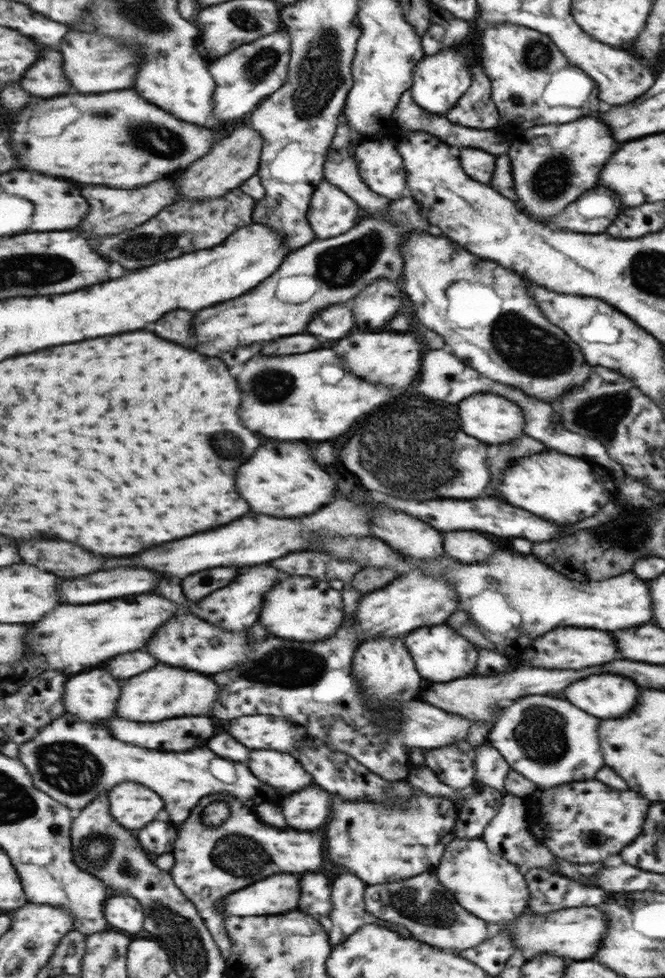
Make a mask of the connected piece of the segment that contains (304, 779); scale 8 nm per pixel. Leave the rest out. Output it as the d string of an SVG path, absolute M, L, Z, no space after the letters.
M275 750L251 752L251 772L263 782L281 790L303 790L314 782L313 775L299 764L297 758Z

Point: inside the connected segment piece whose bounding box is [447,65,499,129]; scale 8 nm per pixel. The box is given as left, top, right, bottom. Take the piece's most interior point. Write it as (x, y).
(476, 109)

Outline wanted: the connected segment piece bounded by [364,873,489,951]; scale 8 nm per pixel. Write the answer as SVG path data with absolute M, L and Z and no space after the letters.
M423 873L409 880L386 882L378 885L367 885L365 889L366 909L389 922L401 924L412 932L412 937L426 941L441 949L467 950L479 946L489 939L489 928L486 920L471 914L456 897L448 892L445 884L434 873Z

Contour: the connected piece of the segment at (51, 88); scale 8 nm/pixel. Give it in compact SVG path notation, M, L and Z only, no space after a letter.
M53 50L43 52L43 60L39 60L39 64L31 68L31 72L27 72L21 84L33 96L43 96L43 98L53 98L73 90L63 70L63 54Z

